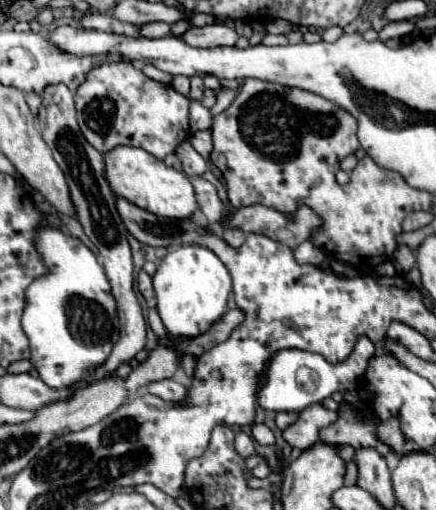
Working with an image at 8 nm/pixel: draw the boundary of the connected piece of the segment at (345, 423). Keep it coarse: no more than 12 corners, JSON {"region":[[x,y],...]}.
{"region":[[350,405],[338,409],[338,421],[320,431],[322,445],[390,447],[378,441],[376,417],[364,423]]}

